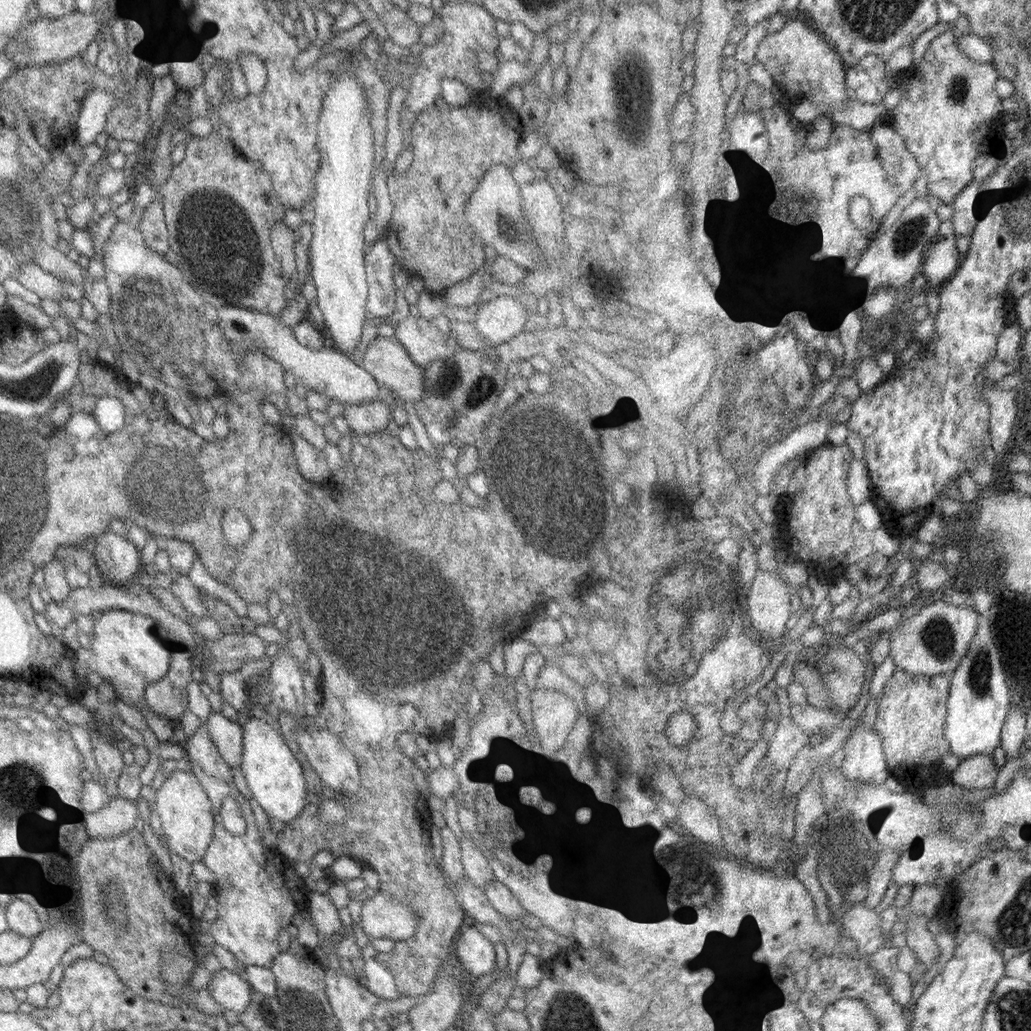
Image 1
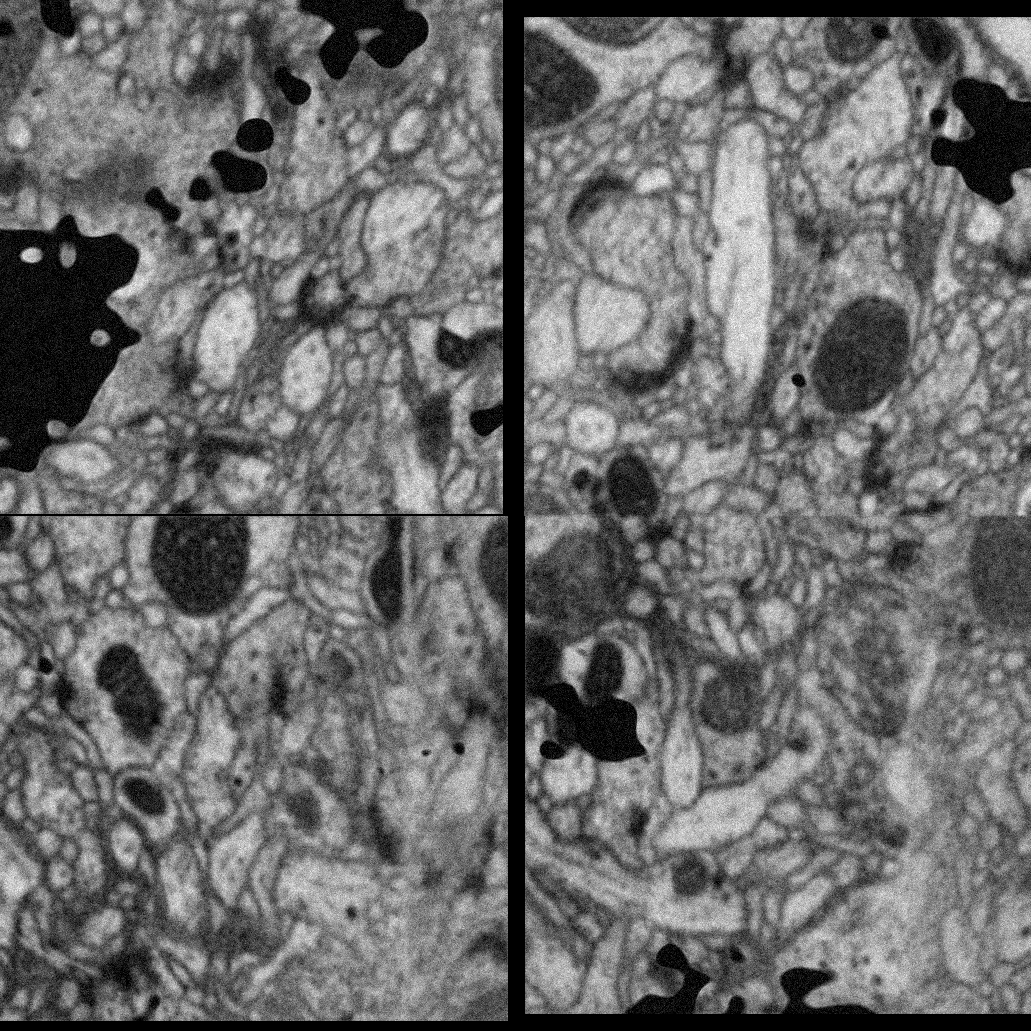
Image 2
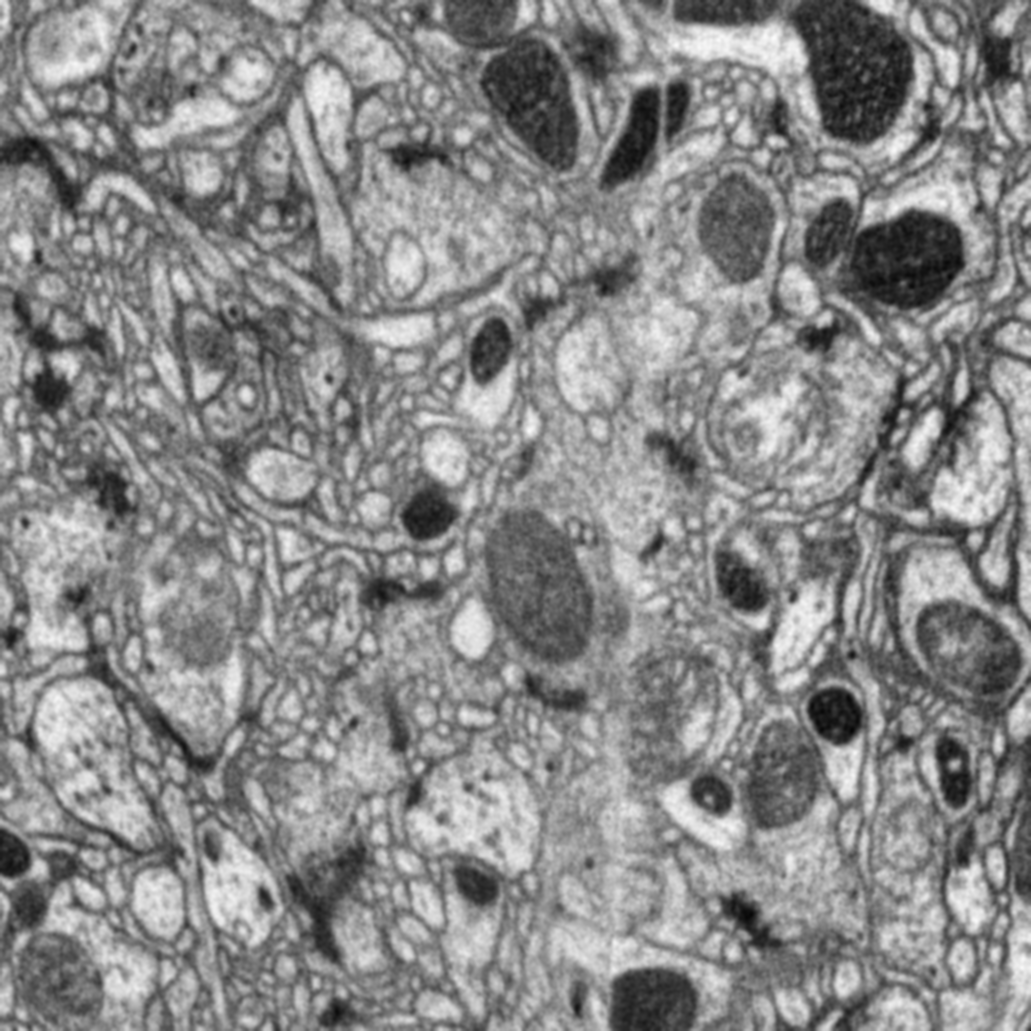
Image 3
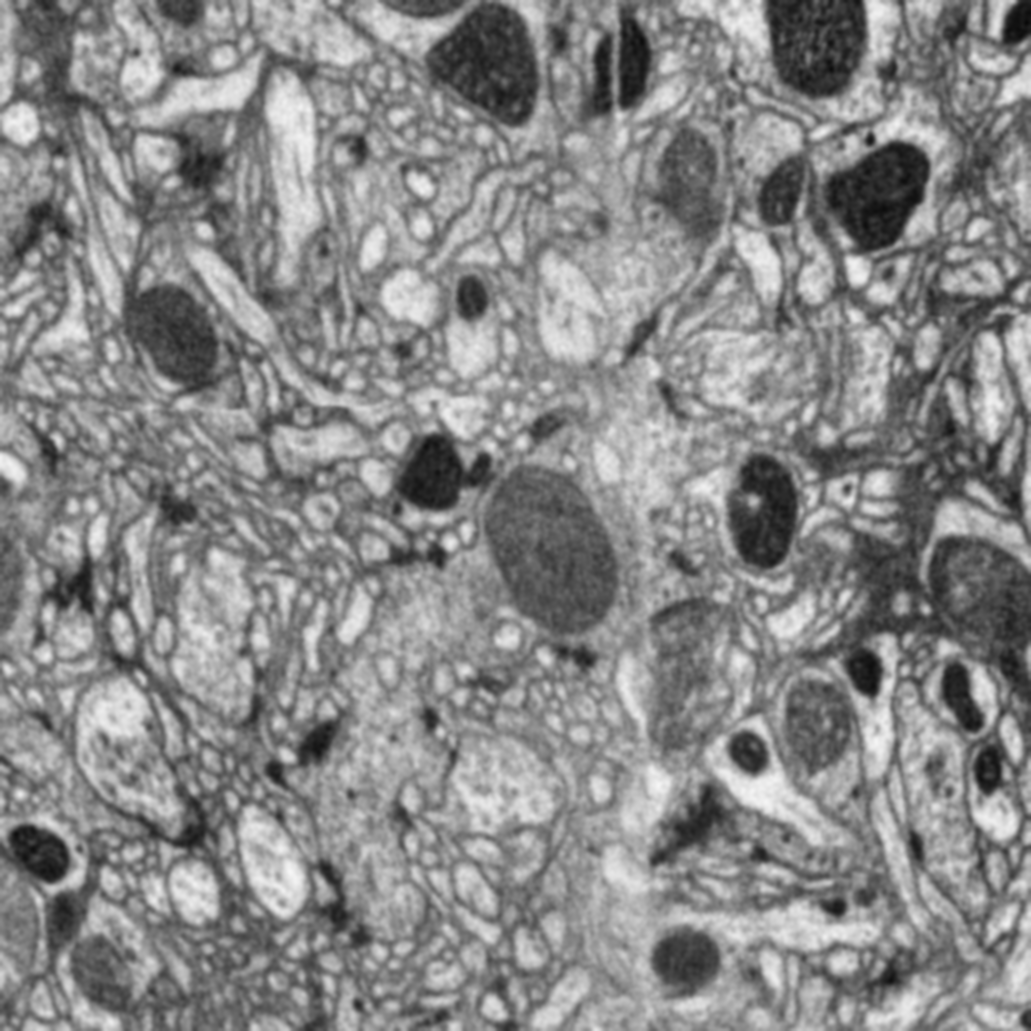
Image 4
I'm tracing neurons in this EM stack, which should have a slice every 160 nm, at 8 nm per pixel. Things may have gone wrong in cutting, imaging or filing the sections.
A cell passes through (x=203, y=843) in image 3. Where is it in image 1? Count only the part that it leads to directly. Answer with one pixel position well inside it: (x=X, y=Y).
(x=274, y=780)

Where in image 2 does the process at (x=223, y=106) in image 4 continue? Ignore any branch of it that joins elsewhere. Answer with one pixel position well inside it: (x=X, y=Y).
(x=765, y=75)

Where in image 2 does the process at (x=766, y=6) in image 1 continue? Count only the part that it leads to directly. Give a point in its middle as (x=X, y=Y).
(x=332, y=599)

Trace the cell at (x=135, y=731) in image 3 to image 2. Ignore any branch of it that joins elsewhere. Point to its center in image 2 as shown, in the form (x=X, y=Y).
(x=354, y=262)

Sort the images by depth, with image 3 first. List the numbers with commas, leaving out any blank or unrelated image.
3, 4, 2, 1

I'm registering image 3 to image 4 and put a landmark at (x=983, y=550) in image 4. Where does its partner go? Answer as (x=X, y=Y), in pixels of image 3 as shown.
(x=969, y=618)

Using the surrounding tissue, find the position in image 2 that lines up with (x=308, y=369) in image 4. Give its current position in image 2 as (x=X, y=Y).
(x=730, y=390)

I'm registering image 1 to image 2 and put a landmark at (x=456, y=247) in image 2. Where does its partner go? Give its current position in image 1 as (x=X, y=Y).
(x=68, y=664)

